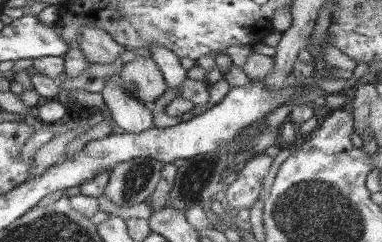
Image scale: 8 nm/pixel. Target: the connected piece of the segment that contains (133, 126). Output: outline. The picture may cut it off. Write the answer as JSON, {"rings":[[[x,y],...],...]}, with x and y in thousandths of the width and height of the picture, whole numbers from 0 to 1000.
{"rings":[[[293,314],[264,380],[298,504],[332,550],[366,550],[398,529],[395,442],[335,388],[317,360],[312,314]]]}

